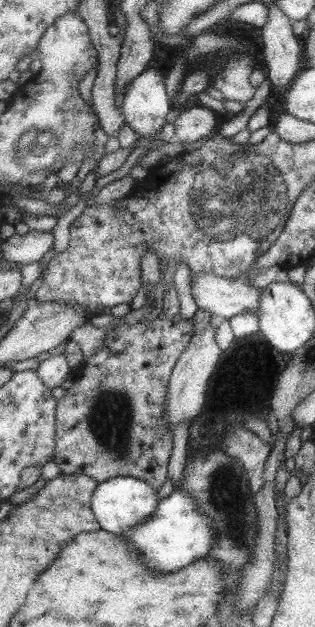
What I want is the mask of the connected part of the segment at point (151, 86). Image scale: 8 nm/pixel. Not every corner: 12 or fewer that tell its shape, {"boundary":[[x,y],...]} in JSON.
{"boundary":[[145,69],[128,84],[124,122],[153,140],[171,110],[165,76]]}

